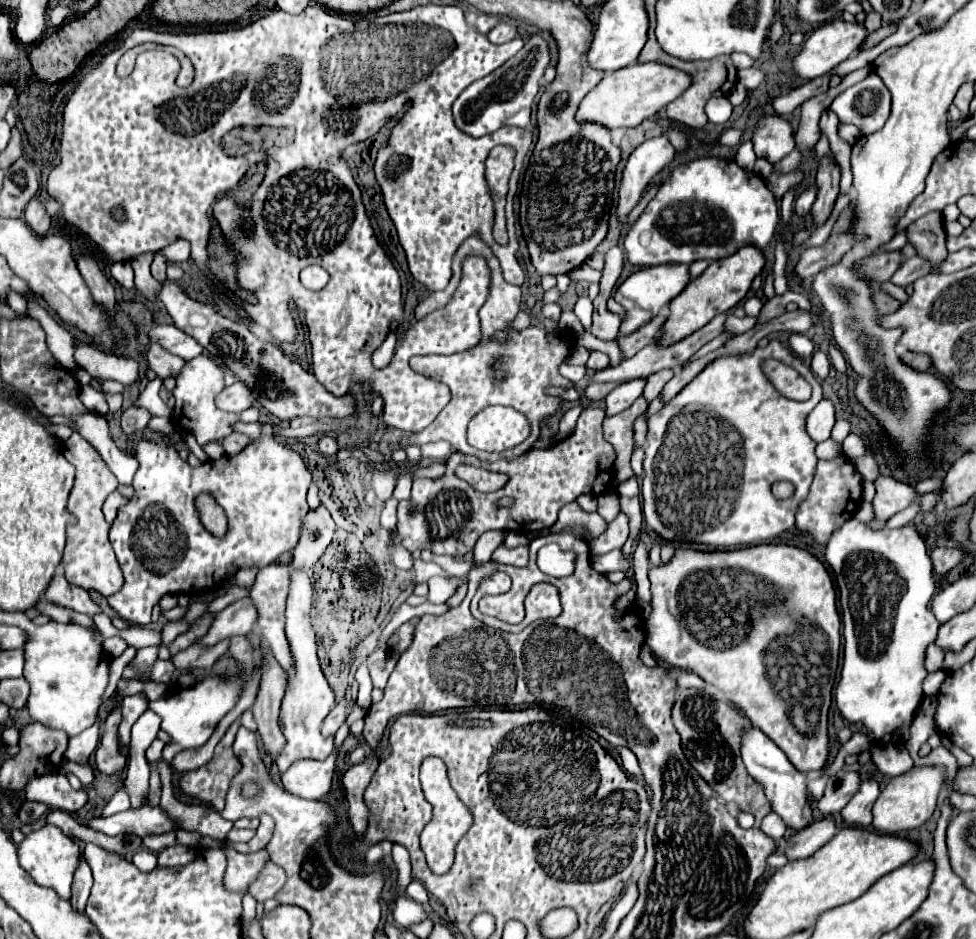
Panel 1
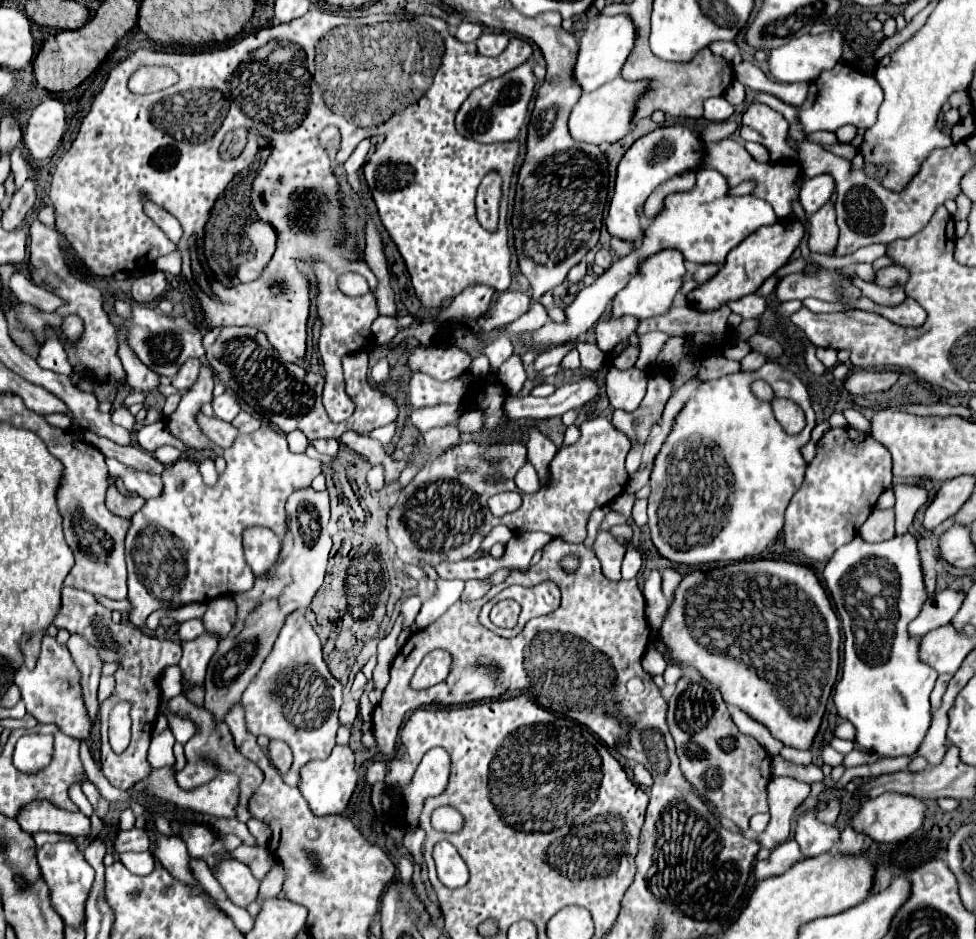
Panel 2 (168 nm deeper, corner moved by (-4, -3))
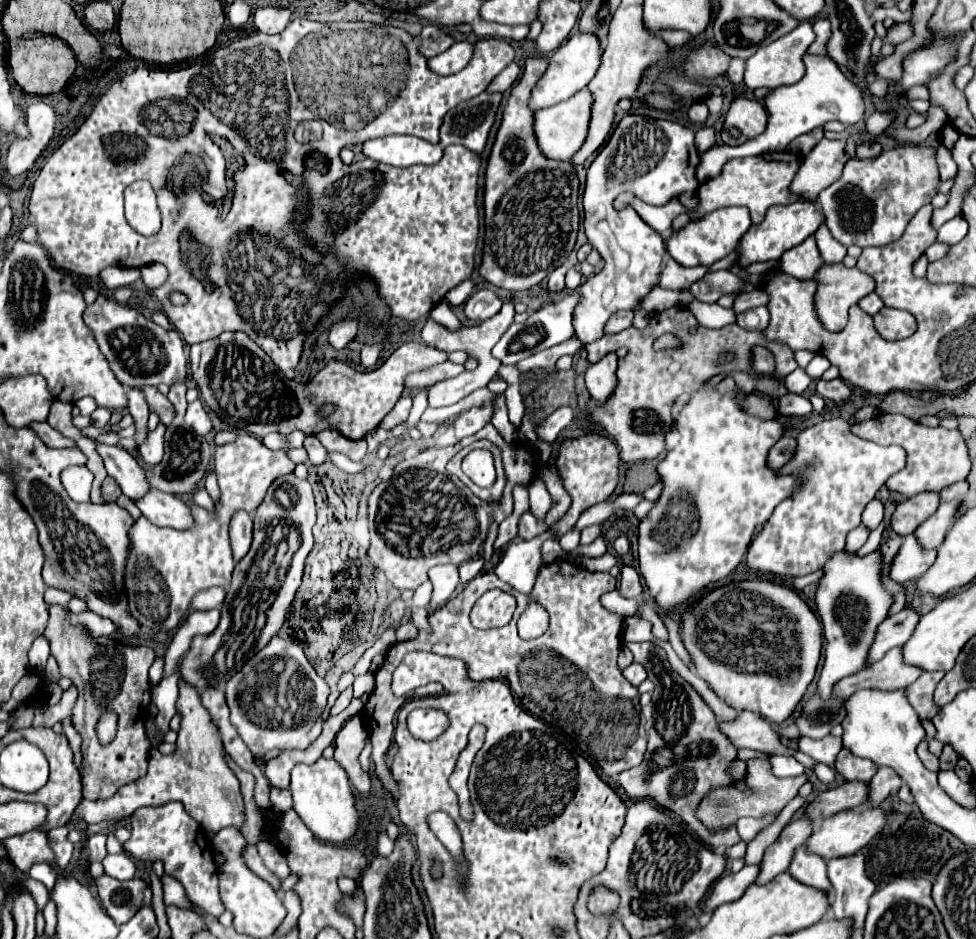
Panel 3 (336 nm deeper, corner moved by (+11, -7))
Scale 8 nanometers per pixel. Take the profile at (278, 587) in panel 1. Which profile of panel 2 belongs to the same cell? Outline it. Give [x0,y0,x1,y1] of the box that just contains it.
[244,527,282,579]

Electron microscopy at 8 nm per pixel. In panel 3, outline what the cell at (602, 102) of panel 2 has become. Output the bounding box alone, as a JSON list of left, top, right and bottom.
[533,89,591,161]

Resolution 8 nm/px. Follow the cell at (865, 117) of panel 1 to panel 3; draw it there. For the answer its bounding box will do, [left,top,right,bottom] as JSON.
[697,53,865,183]

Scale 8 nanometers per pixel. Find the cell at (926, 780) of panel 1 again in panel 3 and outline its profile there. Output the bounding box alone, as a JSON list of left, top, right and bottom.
[805,807,885,861]

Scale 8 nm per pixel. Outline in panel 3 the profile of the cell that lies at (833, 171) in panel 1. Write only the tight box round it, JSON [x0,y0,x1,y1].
[779,239,823,279]

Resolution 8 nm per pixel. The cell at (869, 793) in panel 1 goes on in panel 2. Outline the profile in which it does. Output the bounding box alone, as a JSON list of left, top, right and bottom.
[838,825,872,855]

